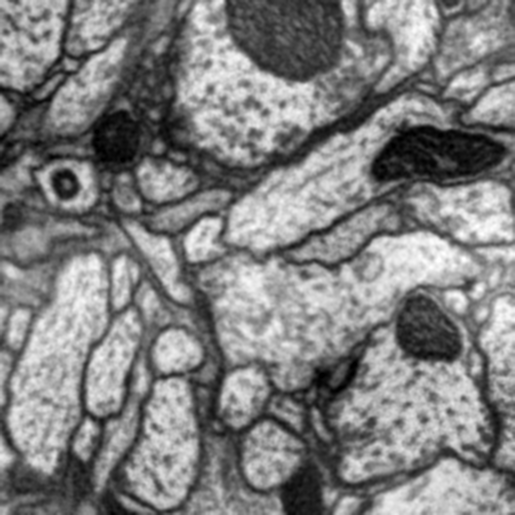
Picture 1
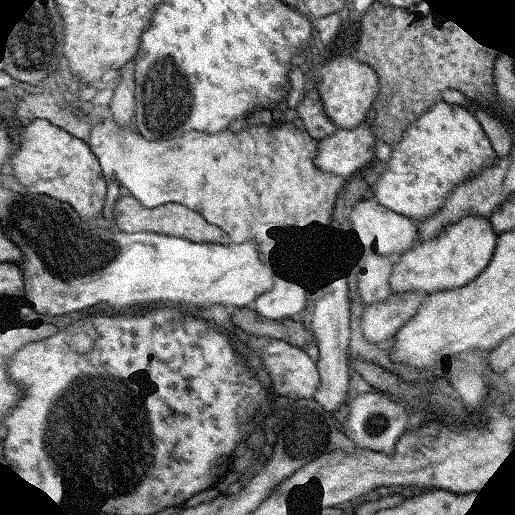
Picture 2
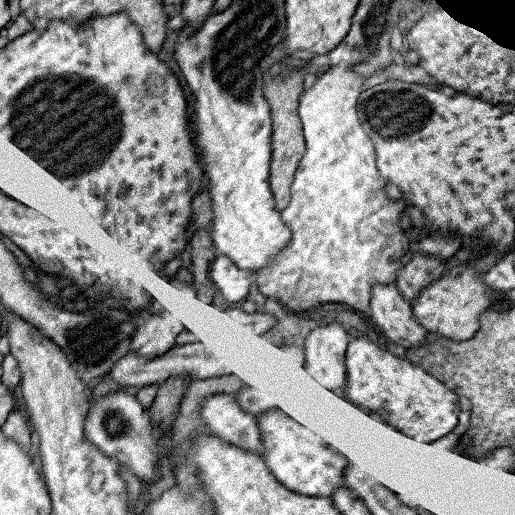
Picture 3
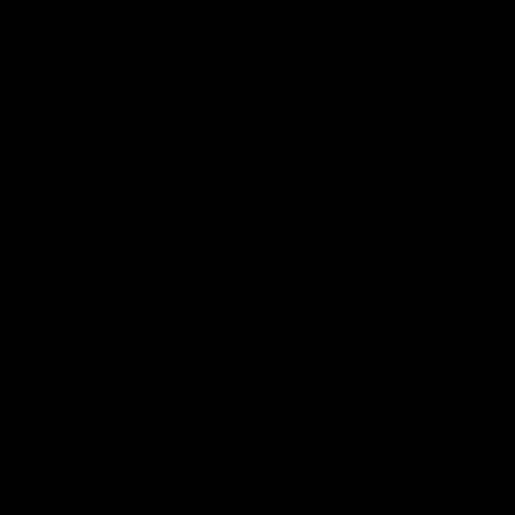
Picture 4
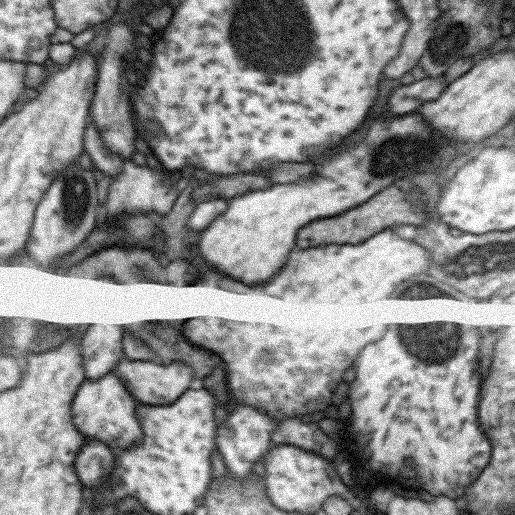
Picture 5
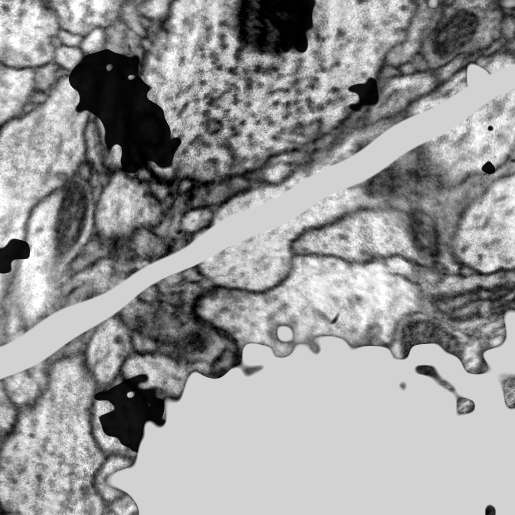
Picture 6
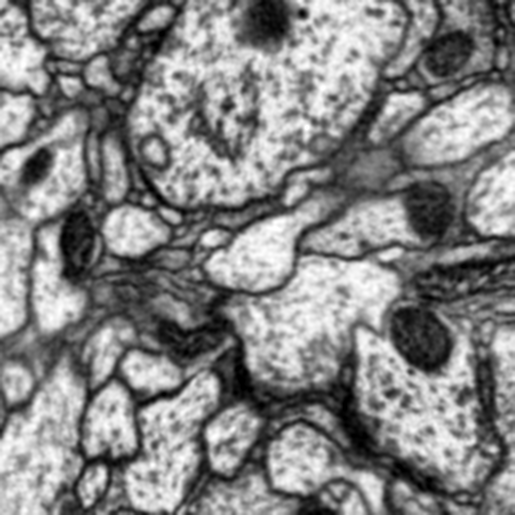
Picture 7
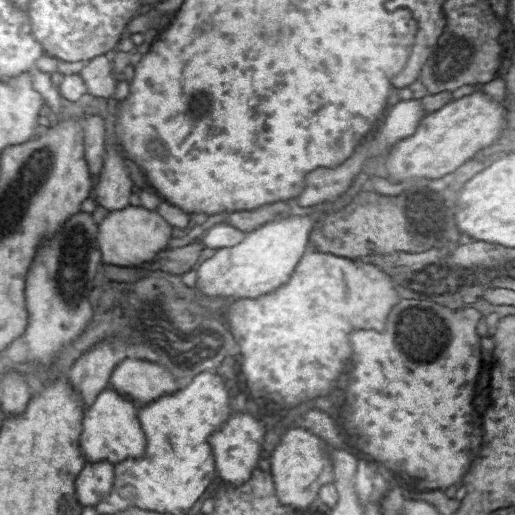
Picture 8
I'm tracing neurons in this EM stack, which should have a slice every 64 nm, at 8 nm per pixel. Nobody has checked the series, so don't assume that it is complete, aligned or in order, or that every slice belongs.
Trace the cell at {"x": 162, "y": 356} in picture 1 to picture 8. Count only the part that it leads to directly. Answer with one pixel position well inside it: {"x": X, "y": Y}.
{"x": 145, "y": 381}

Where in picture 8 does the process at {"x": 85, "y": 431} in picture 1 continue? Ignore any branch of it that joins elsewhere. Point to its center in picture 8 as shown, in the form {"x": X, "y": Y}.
{"x": 95, "y": 481}

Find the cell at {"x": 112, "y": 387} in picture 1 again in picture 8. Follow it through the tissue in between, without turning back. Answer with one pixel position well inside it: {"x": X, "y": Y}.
{"x": 111, "y": 432}

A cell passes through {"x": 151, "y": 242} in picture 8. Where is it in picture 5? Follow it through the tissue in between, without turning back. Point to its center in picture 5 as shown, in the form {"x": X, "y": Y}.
{"x": 134, "y": 189}

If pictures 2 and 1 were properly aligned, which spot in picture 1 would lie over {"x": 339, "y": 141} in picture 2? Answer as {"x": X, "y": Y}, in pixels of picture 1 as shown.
{"x": 251, "y": 408}

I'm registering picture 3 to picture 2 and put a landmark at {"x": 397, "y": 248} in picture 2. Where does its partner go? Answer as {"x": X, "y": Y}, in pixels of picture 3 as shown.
{"x": 311, "y": 368}

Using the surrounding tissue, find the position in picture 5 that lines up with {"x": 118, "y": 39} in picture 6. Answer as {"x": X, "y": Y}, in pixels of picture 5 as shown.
{"x": 114, "y": 39}

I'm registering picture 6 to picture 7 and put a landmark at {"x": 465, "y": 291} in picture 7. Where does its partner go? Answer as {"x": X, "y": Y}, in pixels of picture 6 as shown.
{"x": 476, "y": 314}

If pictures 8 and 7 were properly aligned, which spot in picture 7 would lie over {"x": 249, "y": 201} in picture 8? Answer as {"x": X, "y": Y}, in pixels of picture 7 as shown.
{"x": 238, "y": 203}

